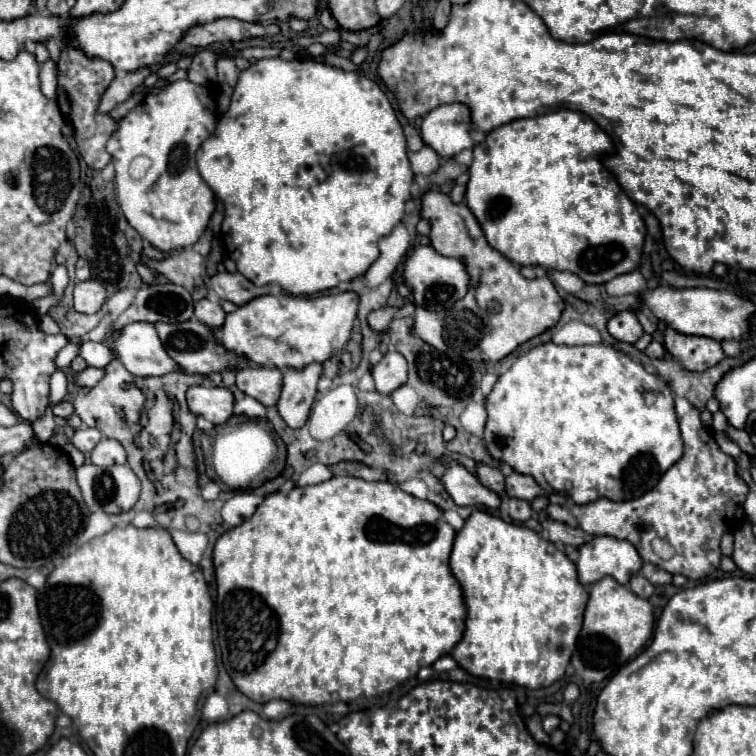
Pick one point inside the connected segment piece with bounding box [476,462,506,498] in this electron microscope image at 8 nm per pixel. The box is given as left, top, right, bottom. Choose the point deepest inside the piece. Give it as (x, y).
(492, 478)

